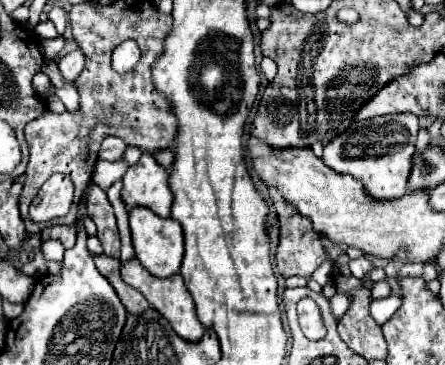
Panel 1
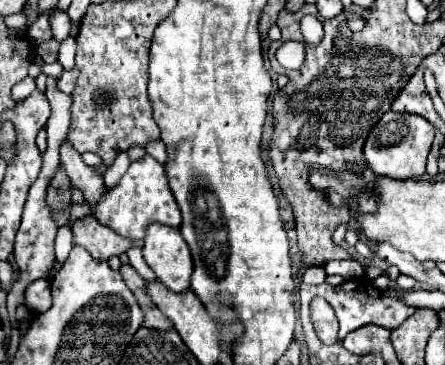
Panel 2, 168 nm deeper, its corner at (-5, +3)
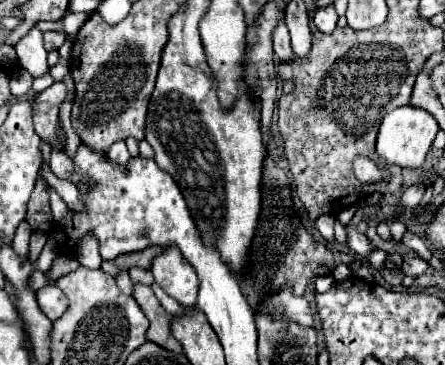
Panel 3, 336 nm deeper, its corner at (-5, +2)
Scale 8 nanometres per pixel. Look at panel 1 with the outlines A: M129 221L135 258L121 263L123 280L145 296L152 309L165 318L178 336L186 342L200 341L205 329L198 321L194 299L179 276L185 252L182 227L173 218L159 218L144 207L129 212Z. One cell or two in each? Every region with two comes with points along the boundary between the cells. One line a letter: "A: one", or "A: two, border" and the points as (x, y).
A: two, border (135, 258), (156, 277), (168, 277), (175, 273), (178, 274)

